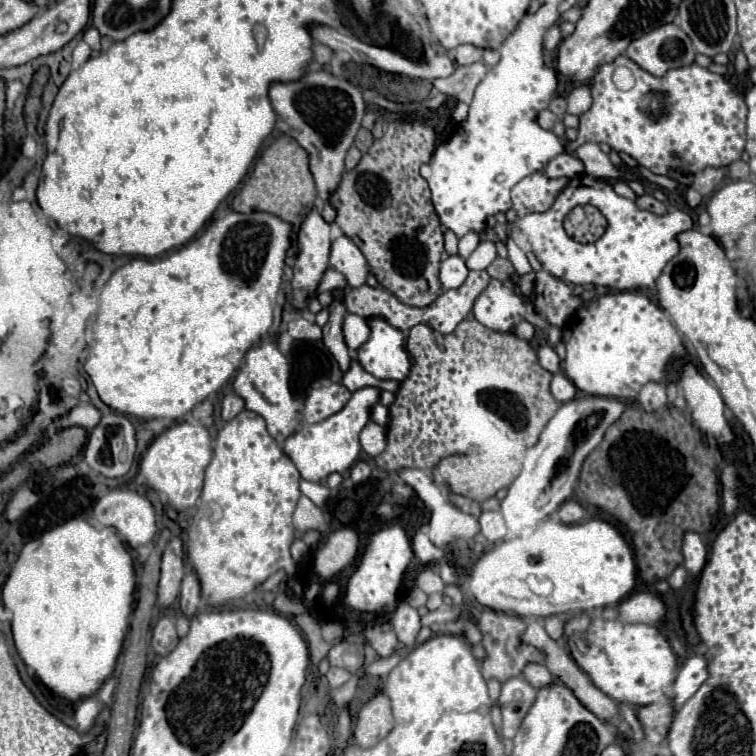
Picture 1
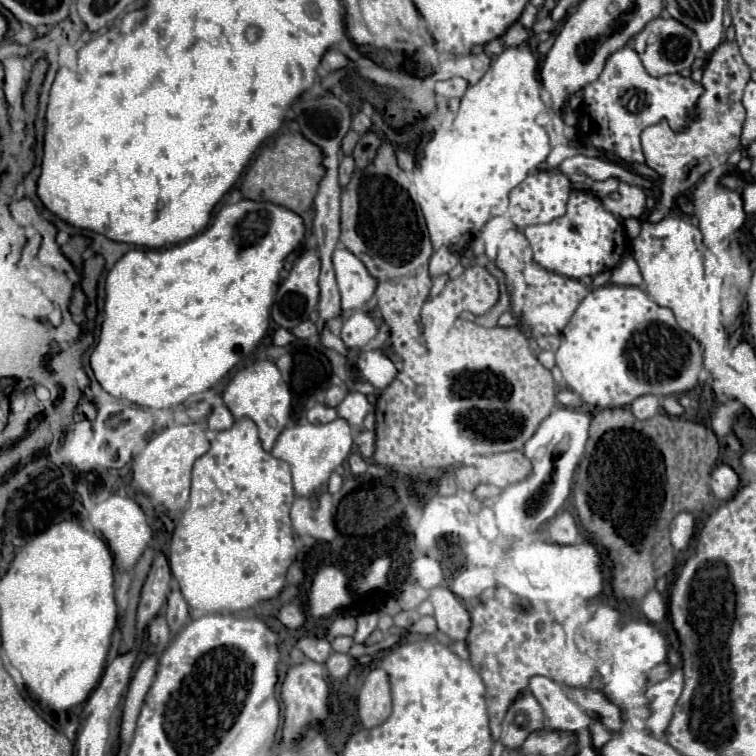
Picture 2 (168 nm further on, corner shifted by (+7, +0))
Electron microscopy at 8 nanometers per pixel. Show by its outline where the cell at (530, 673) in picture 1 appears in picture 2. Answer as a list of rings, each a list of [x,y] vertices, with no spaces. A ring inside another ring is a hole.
[[[534,676],[530,680],[530,692],[544,708],[548,730],[572,732],[578,736],[582,730],[590,728],[592,718],[584,710],[580,710],[580,706],[574,700],[570,700],[566,690],[554,680]]]

